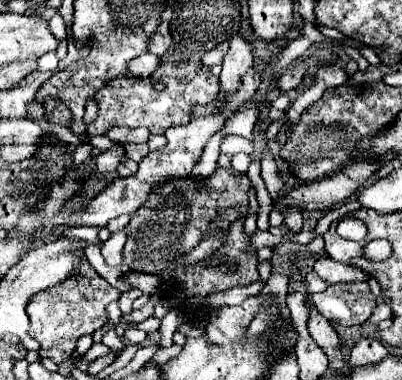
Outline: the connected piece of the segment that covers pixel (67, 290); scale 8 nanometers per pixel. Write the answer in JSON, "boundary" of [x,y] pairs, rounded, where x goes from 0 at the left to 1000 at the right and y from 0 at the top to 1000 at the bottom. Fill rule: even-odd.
{"boundary":[[[209,684],[209,700],[199,700],[194,721],[169,732],[169,742],[149,742],[149,753],[90,774],[90,784],[70,795],[65,821],[75,837],[75,884],[100,900],[100,937],[119,937],[139,958],[169,947],[184,932],[194,889],[234,879],[269,847],[264,805],[294,784],[299,763],[274,753],[219,684]]]}

